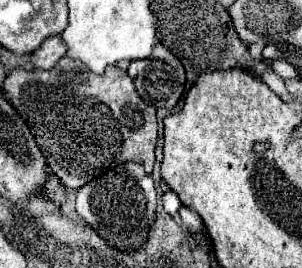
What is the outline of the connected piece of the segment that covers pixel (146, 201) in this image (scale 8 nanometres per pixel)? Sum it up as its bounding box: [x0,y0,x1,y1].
[76,163,156,249]

